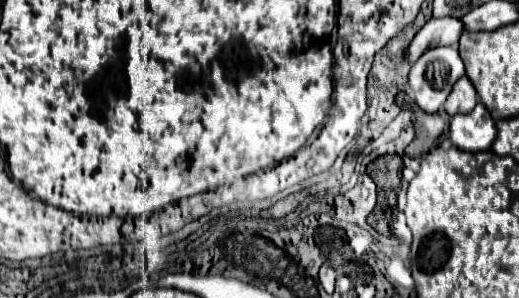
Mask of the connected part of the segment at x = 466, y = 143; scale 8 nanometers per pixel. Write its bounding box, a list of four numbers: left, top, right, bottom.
[450,103,496,151]

